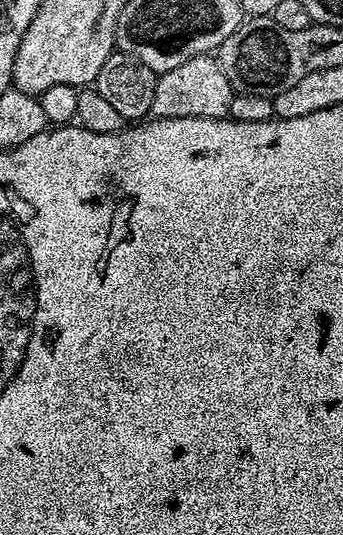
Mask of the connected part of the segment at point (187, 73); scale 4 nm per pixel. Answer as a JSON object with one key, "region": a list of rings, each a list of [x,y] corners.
{"region":[[[203,53],[186,59],[186,63],[157,76],[151,116],[166,119],[226,117],[233,96],[232,84],[230,79],[226,79],[226,71],[222,71],[219,60],[215,56]]]}

